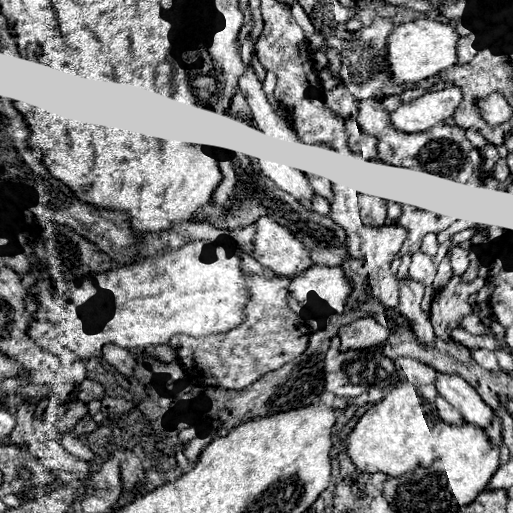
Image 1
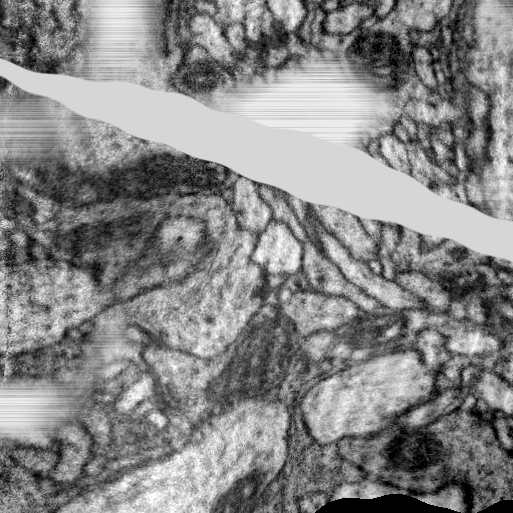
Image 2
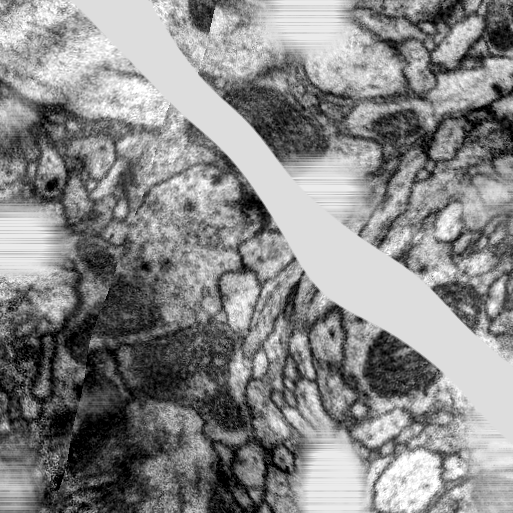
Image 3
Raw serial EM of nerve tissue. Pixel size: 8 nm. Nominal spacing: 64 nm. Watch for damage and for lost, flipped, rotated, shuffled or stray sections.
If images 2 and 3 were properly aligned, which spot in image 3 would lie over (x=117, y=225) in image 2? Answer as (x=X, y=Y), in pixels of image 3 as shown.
(x=131, y=322)

